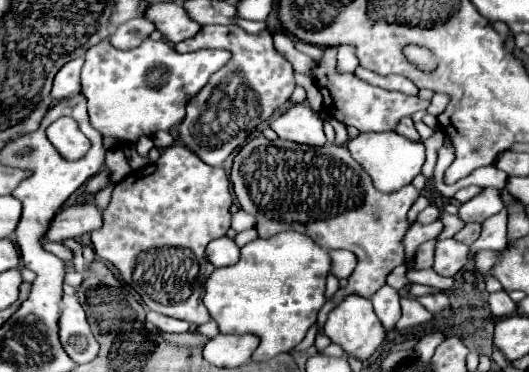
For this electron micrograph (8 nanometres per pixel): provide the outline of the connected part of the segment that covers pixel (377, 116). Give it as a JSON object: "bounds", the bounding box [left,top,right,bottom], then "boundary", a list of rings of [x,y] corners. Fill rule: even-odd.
{"bounds":[316,48,428,132],"boundary":[[[326,48],[324,58],[320,62],[316,62],[316,80],[318,80],[316,86],[324,96],[324,110],[338,122],[342,122],[346,126],[356,126],[360,132],[394,130],[396,124],[404,116],[410,116],[428,106],[426,100],[420,100],[416,96],[406,96],[402,92],[390,92],[390,90],[382,90],[378,86],[370,86],[356,76],[338,76],[334,48]]]}

